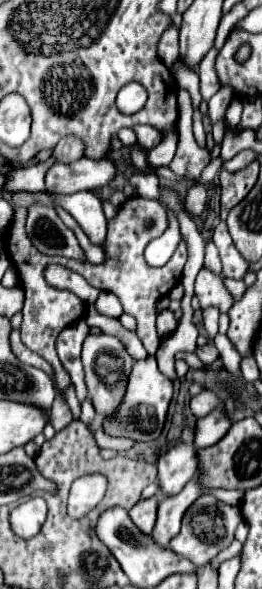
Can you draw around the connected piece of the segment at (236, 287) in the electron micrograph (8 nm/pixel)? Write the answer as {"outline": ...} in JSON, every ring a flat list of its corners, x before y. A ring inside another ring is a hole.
{"outline":[[223,278,223,284,225,284,225,288,235,296,235,300,239,300,241,294,245,292,243,280,229,280,229,278]]}

